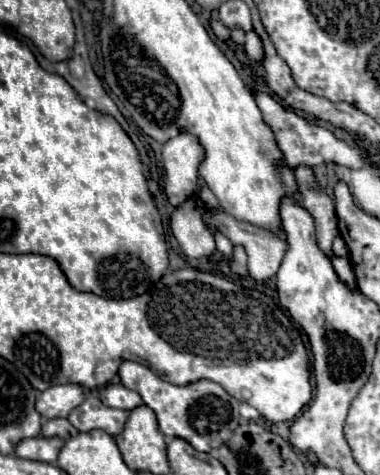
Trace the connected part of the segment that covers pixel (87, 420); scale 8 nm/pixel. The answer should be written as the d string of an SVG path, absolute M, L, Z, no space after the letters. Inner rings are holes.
M89 396L81 406L77 406L77 410L73 410L69 414L69 422L79 432L89 432L89 430L101 428L111 436L117 436L123 430L125 420L127 420L125 410L109 408L95 396Z

